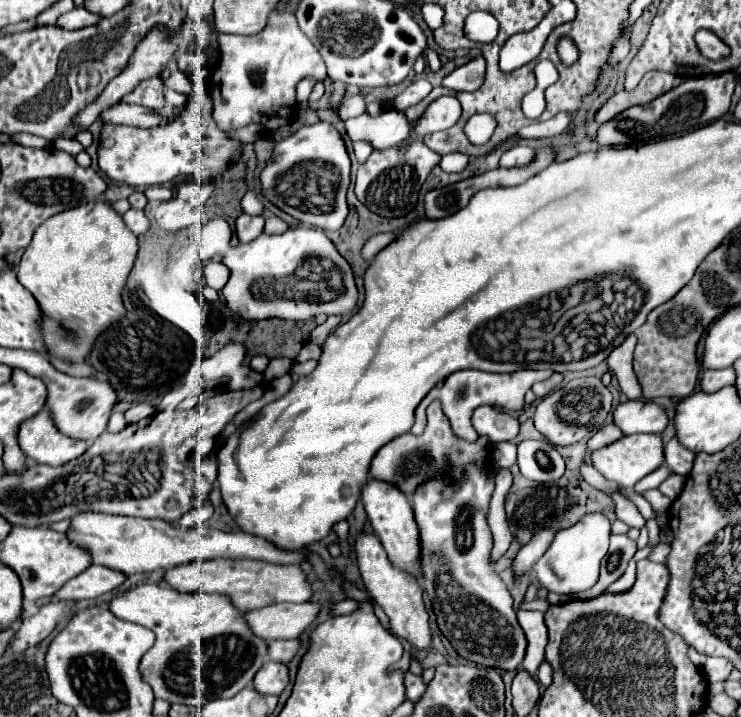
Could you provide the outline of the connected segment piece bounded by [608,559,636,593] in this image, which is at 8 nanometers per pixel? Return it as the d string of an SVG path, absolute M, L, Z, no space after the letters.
M632 559L632 561L628 563L626 573L624 573L616 583L612 583L612 585L608 587L608 591L610 591L610 593L622 593L622 591L628 591L628 587L632 587L634 581L636 581L636 559Z

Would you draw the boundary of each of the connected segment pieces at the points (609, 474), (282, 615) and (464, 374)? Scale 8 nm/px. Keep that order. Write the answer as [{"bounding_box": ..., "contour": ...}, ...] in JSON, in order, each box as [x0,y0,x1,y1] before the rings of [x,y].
[{"bounding_box":[592,435,664,489],"contour":[[[626,435],[620,441],[594,451],[592,465],[610,481],[616,481],[624,489],[632,489],[642,477],[664,465],[664,443],[660,435]]]},{"bounding_box":[244,603,320,641],"contour":[[[278,603],[244,613],[252,631],[266,641],[296,639],[318,617],[320,603]]]},{"bounding_box":[422,369,552,442],"contour":[[[472,369],[456,371],[440,387],[434,387],[422,401],[427,403],[427,397],[438,397],[442,401],[442,411],[448,417],[454,435],[460,439],[474,442],[478,439],[478,433],[472,427],[470,417],[476,407],[491,405],[507,411],[521,410],[524,407],[526,391],[534,383],[544,381],[550,375],[552,375],[552,371],[516,371],[516,373],[484,373],[484,371],[472,371]]]}]

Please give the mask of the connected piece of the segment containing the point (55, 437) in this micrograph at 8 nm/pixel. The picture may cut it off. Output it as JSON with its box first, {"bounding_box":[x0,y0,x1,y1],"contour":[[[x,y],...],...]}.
{"bounding_box":[18,409,86,465],"contour":[[[48,409],[26,419],[18,427],[18,445],[28,459],[46,465],[64,465],[84,453],[86,443],[66,437],[54,425]]]}

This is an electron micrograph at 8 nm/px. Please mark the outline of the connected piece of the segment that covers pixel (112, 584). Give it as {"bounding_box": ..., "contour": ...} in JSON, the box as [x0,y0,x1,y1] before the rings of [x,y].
{"bounding_box":[54,565,128,599],"contour":[[[90,565],[88,571],[80,573],[64,589],[60,589],[54,597],[56,599],[98,599],[106,597],[114,589],[118,589],[128,577],[122,571],[102,567],[102,565]]]}

